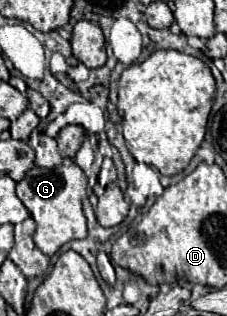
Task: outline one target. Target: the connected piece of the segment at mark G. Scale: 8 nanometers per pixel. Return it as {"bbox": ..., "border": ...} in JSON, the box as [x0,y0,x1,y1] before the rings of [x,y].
{"bbox":[16,163,87,255],"border":[[[66,163],[54,169],[34,167],[28,175],[16,185],[16,195],[30,211],[36,221],[34,243],[36,247],[46,253],[54,255],[64,243],[72,239],[86,237],[86,217],[83,211],[82,199],[87,197],[87,177],[76,163]]]}

